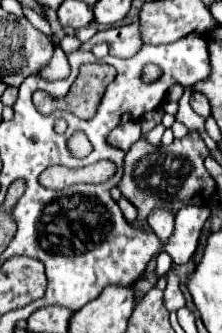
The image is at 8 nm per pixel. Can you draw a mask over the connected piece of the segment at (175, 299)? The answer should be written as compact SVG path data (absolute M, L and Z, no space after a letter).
M174 270L168 272L168 286L164 290L164 304L170 312L176 312L178 308L182 308L186 304L184 296L182 296L182 290L180 290L180 278L176 276Z

